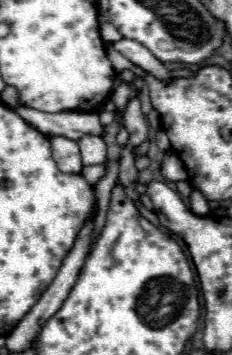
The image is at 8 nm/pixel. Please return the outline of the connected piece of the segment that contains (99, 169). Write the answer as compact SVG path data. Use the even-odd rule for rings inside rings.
M86 165L82 169L82 175L90 185L96 185L96 181L104 175L104 165Z

